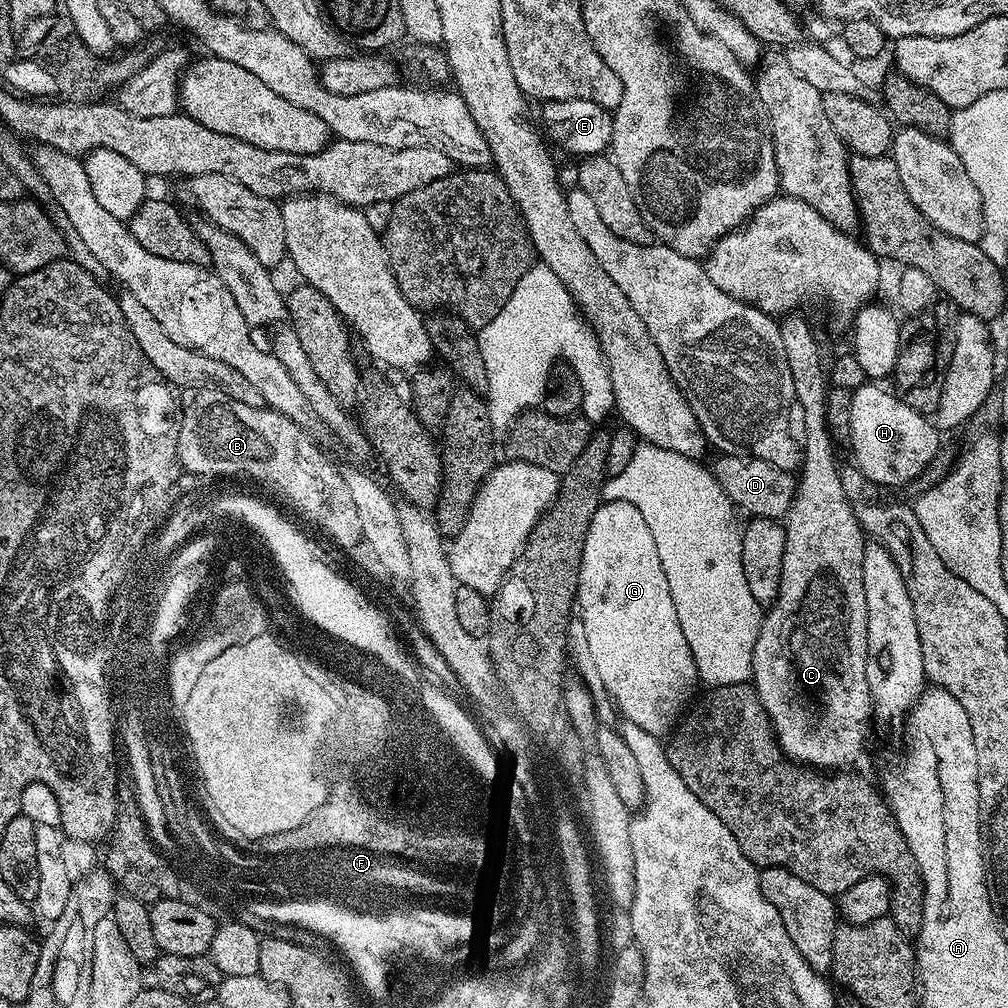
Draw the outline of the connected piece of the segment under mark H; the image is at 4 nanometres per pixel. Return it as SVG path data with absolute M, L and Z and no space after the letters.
M866 382L852 393L850 445L856 455L855 467L873 485L885 484L888 488L911 485L937 459L941 433L925 413L906 406L896 397L895 391L879 388L876 384L879 383Z

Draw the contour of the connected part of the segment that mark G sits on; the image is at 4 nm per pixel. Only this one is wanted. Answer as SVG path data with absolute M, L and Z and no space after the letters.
M609 500L597 509L581 552L575 603L584 623L584 640L588 643L588 656L596 667L596 676L620 707L623 719L634 726L642 726L642 730L657 738L663 737L663 732L668 727L671 729L689 707L698 677L686 634L682 634L678 622L678 610L674 610L674 598L670 598L670 582L666 582L662 562L658 562L654 534L650 534L650 526L646 526L646 518L642 518L638 506Z

